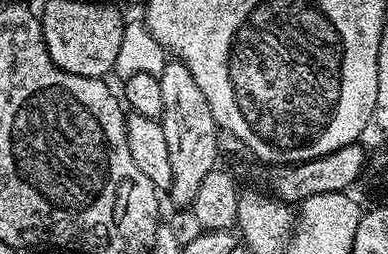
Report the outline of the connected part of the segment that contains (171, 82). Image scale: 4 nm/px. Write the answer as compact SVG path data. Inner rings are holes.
M177 58L171 61L171 64L163 66L158 76L160 91L164 94L164 114L161 122L164 126L164 139L168 142L168 155L172 161L172 186L168 190L168 196L174 206L190 206L193 205L196 193L200 190L200 182L204 182L204 177L219 163L218 136L220 137L220 129L212 116L212 106L208 106L208 98L204 98L200 86L196 86L196 78L192 78L188 66Z

